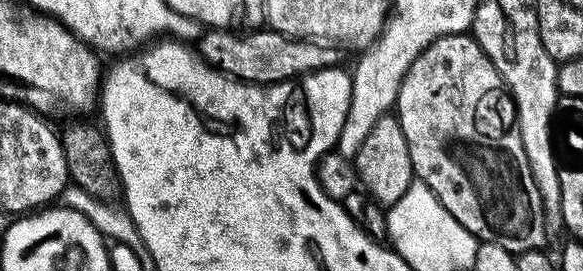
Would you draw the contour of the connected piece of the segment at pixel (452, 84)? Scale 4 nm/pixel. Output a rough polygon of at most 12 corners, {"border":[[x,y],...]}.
{"border":[[472,34],[405,74],[426,183],[482,243],[546,246],[517,107]]}

